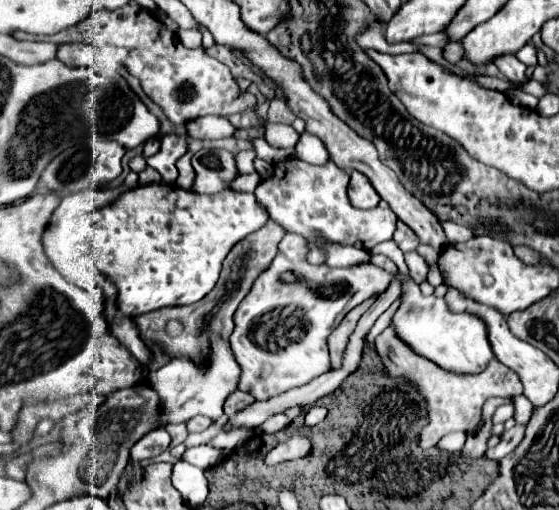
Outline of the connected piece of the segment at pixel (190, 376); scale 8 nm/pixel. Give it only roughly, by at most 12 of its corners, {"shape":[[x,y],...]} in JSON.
{"shape":[[221,336],[207,364],[171,360],[149,374],[169,424],[219,418],[241,368]]}

